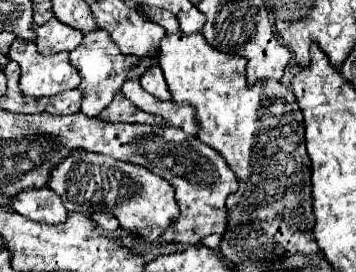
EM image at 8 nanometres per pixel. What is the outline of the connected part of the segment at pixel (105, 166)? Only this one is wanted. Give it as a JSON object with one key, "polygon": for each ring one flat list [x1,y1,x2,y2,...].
{"polygon":[[72,151,50,171,48,187,62,199,68,211,80,211,84,215,108,211,120,221,124,231,138,235,148,243,158,243,158,237,168,229,172,217,178,215,174,189,166,179,160,179,140,165,116,161,98,153]]}

